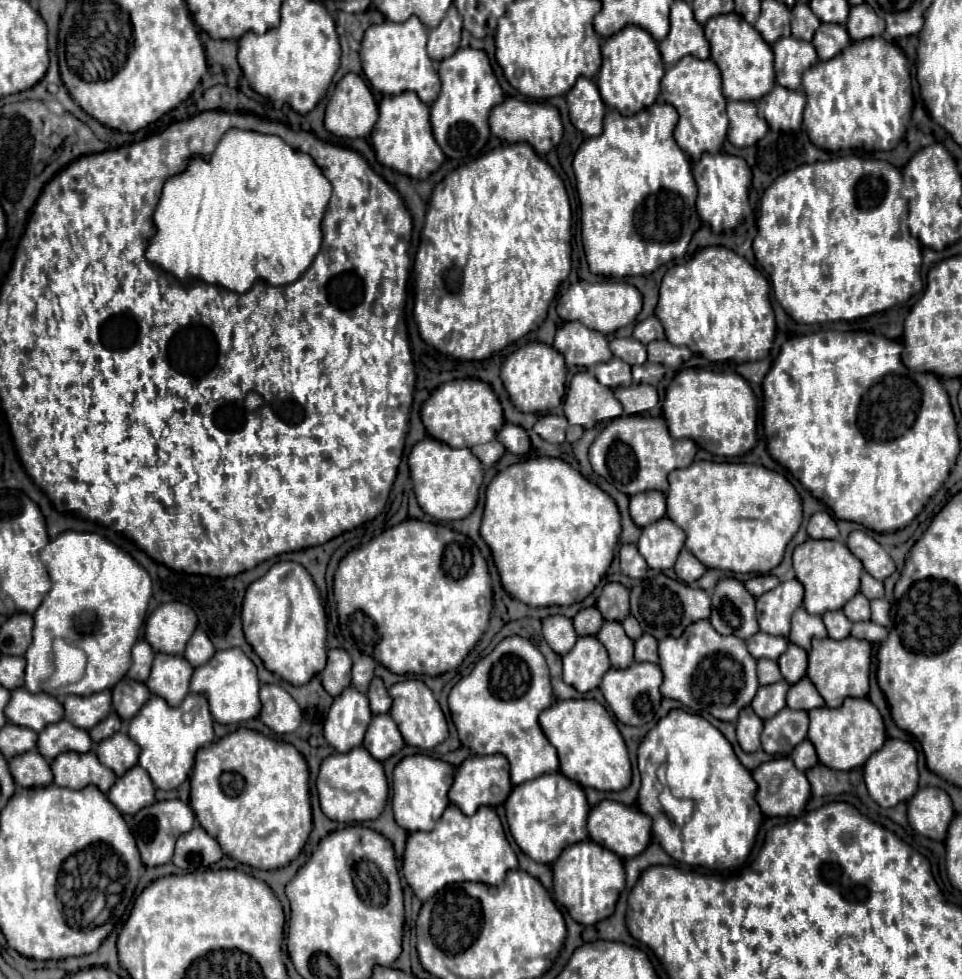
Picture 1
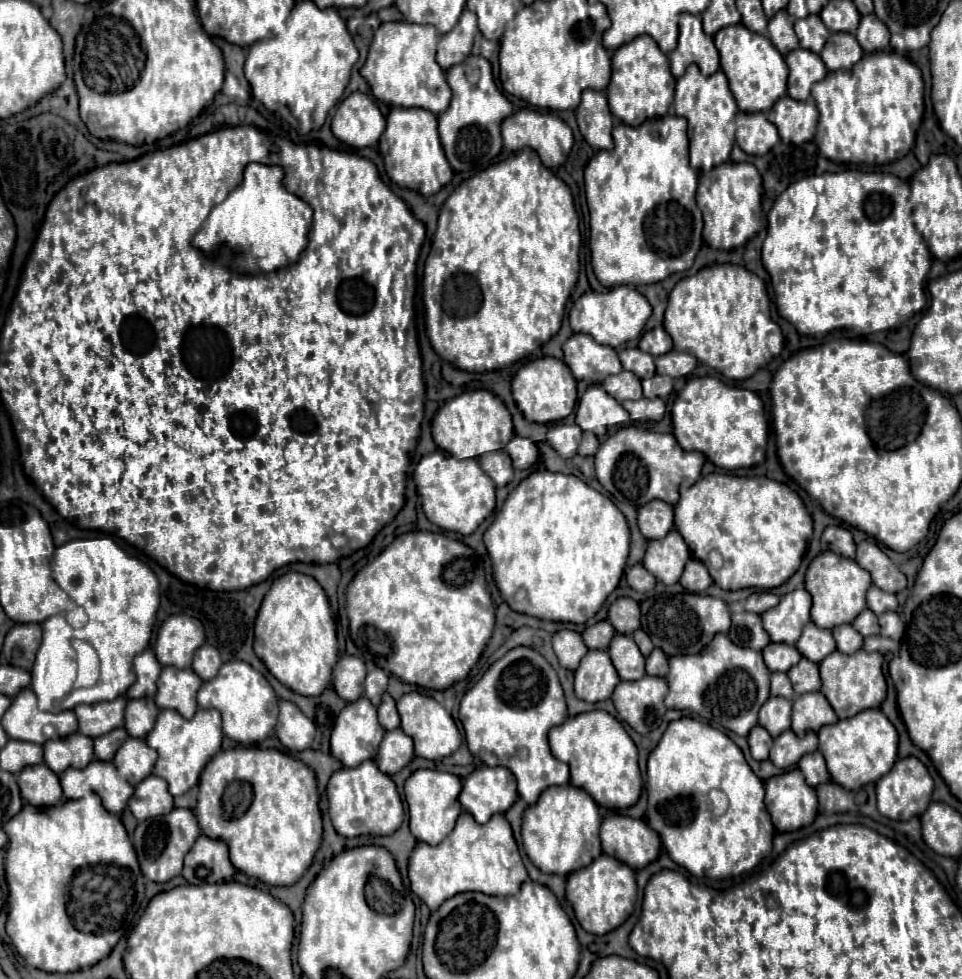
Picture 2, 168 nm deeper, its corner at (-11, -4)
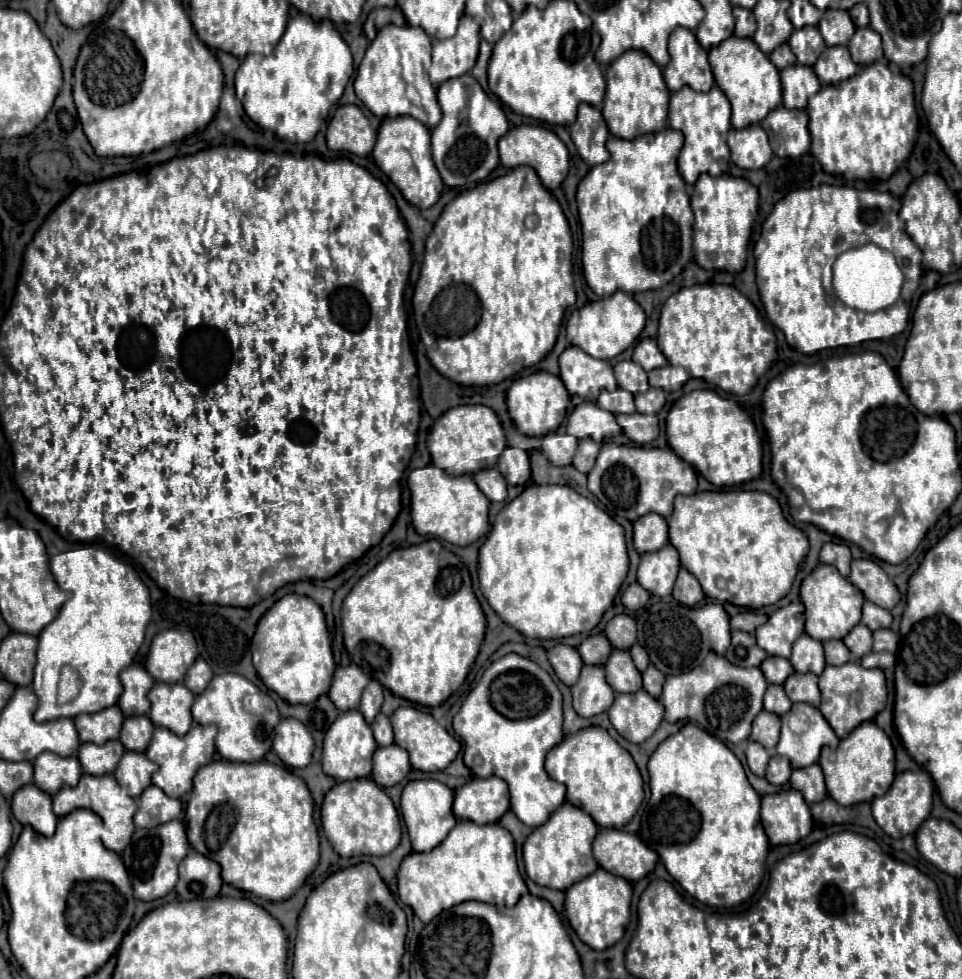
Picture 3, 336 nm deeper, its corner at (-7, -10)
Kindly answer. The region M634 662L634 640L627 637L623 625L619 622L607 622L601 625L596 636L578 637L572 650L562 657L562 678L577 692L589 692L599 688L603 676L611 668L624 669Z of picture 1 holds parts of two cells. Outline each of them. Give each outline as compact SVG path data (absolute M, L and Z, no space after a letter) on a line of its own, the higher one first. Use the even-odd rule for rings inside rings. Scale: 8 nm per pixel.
M604 621L596 637L607 650L611 668L624 669L634 662L634 640L627 637L621 623Z
M596 636L578 637L572 650L562 657L562 678L569 686L574 686L577 692L589 692L599 688L603 676L611 669L609 655Z

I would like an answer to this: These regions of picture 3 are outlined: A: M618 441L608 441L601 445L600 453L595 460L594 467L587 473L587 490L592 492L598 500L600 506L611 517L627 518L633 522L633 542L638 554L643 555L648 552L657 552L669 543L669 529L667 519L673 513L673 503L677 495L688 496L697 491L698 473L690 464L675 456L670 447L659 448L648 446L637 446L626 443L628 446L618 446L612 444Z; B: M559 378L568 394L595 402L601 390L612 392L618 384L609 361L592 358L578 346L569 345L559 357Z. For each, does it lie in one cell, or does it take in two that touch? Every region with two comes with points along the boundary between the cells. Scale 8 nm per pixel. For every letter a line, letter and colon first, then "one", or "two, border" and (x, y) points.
A: two, border (666, 519), (655, 512), (651, 512), (641, 515), (633, 523)
B: one

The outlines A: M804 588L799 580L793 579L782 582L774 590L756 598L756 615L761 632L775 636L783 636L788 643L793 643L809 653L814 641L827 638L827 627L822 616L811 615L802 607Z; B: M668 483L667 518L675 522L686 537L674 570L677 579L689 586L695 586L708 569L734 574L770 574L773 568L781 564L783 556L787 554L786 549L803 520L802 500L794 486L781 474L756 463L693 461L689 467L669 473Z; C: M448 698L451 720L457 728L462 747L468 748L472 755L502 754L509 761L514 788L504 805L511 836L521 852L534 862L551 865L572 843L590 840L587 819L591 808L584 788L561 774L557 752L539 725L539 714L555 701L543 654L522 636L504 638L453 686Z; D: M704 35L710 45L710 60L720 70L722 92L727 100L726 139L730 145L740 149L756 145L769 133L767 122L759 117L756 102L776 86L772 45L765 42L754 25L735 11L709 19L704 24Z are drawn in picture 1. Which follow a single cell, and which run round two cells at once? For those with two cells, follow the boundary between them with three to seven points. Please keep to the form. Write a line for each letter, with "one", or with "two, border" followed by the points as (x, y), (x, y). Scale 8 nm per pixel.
A: two, border (801, 607), (791, 617), (788, 638)
B: two, border (684, 548), (686, 547), (708, 568)
C: two, border (559, 771), (542, 773), (527, 781), (520, 782), (514, 787)
D: two, border (727, 101), (734, 99), (748, 100), (755, 103)

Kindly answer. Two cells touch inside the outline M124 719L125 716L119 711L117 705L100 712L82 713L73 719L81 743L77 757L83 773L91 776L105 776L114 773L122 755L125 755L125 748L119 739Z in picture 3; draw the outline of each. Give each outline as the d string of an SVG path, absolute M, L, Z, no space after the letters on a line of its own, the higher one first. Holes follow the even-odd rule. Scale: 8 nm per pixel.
M117 705L95 713L82 713L74 718L80 743L105 744L119 739L125 716Z
M120 739L101 745L81 743L77 752L83 773L91 776L113 774L122 755L125 755L125 748Z

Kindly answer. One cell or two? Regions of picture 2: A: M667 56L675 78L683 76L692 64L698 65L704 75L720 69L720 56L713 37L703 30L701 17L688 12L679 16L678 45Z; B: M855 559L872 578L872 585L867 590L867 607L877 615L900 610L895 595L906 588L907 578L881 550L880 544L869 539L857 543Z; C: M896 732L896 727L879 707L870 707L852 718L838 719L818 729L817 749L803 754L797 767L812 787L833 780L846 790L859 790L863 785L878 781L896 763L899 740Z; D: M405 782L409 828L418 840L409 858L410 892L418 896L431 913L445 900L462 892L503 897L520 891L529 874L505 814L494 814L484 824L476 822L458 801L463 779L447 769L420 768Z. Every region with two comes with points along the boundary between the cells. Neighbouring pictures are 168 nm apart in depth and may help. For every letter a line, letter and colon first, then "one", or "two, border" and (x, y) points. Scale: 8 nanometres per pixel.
A: one
B: two, border (872, 583), (885, 591), (895, 594)
C: two, border (816, 749), (823, 756), (831, 779)
D: two, border (462, 810), (447, 836), (439, 843), (431, 845), (425, 841), (418, 841)

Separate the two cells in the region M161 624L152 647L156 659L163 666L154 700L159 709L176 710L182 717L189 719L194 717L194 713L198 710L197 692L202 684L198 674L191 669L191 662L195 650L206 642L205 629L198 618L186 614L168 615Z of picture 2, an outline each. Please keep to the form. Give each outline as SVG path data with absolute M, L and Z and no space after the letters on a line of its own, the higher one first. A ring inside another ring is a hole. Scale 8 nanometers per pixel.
M171 614L161 624L152 647L158 662L163 667L191 667L195 650L206 642L202 622L186 614Z
M166 666L161 670L160 677L157 683L157 693L154 700L159 709L176 710L184 718L194 717L194 713L198 710L197 692L202 684L202 680L191 669L191 667L178 668L175 666Z

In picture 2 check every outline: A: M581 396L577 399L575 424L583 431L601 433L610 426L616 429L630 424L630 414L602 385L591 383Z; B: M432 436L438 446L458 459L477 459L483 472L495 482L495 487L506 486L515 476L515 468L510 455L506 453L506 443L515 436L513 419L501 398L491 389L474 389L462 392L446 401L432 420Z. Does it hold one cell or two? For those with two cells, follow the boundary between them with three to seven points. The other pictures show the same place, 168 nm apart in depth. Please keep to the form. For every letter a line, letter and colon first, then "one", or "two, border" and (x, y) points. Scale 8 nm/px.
A: one
B: two, border (504, 449), (482, 453), (476, 458)

